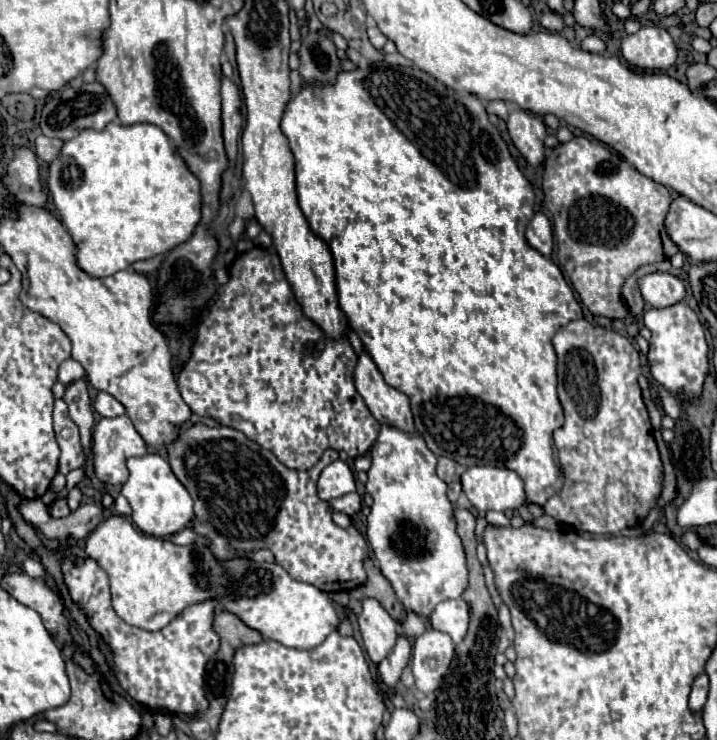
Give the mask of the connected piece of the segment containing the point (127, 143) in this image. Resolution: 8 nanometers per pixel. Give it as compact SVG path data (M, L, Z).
M111 122L103 130L81 130L75 138L67 140L59 156L49 162L47 188L61 214L63 226L73 238L79 268L93 278L111 276L119 270L127 270L137 260L169 252L185 242L201 220L199 180L189 172L165 132L153 124L121 126L119 122Z

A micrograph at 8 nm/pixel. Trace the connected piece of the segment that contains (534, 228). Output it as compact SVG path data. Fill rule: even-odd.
M537 212L527 226L527 242L539 250L543 256L549 256L553 250L553 230L551 222L543 212Z

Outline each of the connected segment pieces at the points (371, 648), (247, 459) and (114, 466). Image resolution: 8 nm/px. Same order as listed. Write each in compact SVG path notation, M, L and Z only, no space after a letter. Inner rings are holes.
M363 598L357 622L366 654L375 664L379 664L395 646L397 620L381 606L379 600Z
M197 422L191 428L181 430L177 434L177 438L167 446L167 456L173 474L187 488L195 502L195 520L191 528L195 534L209 538L209 550L219 562L267 548L275 554L277 564L283 566L291 578L315 584L323 592L349 592L367 580L363 570L363 560L369 556L367 540L355 526L349 528L337 526L331 520L333 510L329 502L317 496L319 474L325 468L325 464L331 464L337 458L335 450L327 450L319 464L311 468L309 476L305 472L297 472L283 466L273 452L261 448L239 430L227 426L215 428Z
M117 416L117 418L101 418L93 426L93 468L95 476L105 482L105 484L123 484L129 476L125 460L131 456L143 456L147 454L147 444L139 436L139 432L133 428L131 420L127 416Z

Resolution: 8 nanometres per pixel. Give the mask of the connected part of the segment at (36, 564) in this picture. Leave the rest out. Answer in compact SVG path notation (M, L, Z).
M25 558L23 560L23 570L29 574L29 576L45 576L45 568L39 560L33 560L33 558Z

